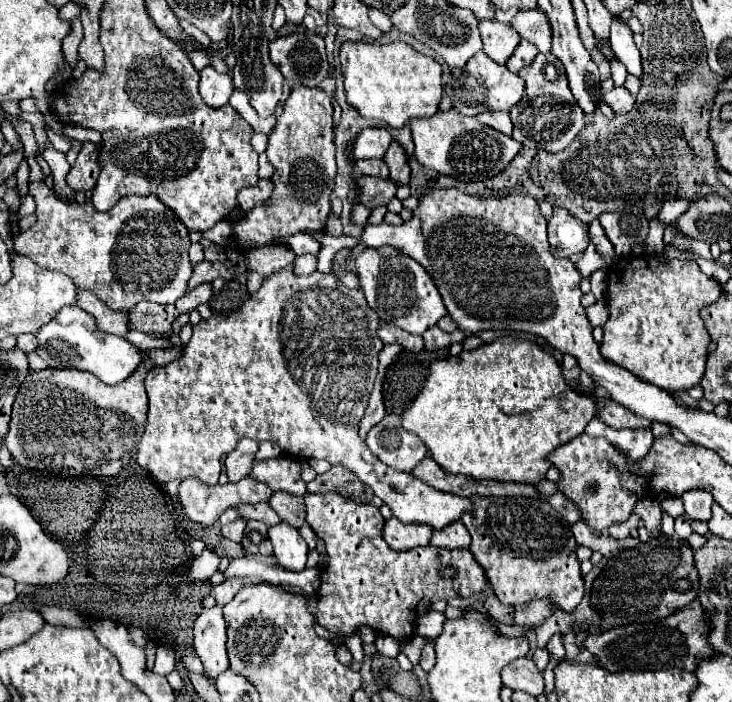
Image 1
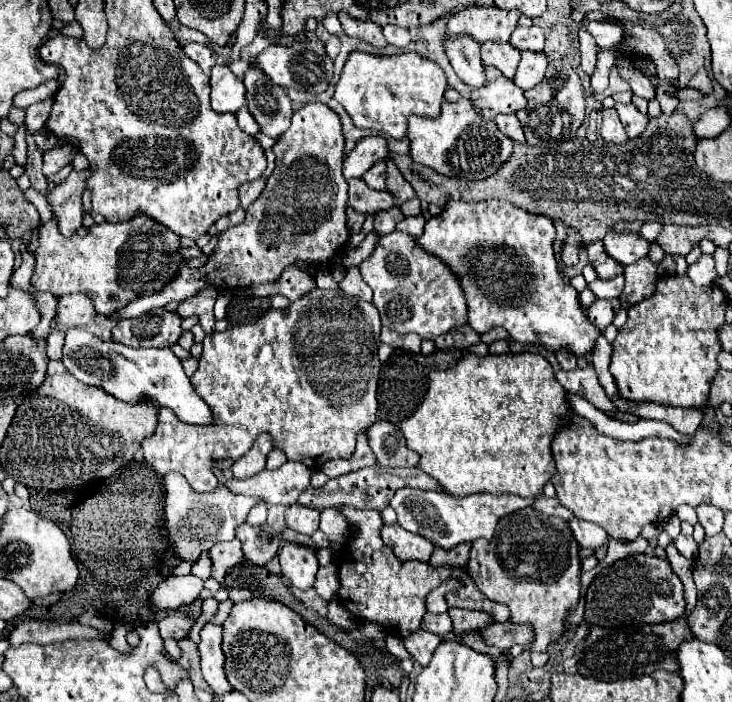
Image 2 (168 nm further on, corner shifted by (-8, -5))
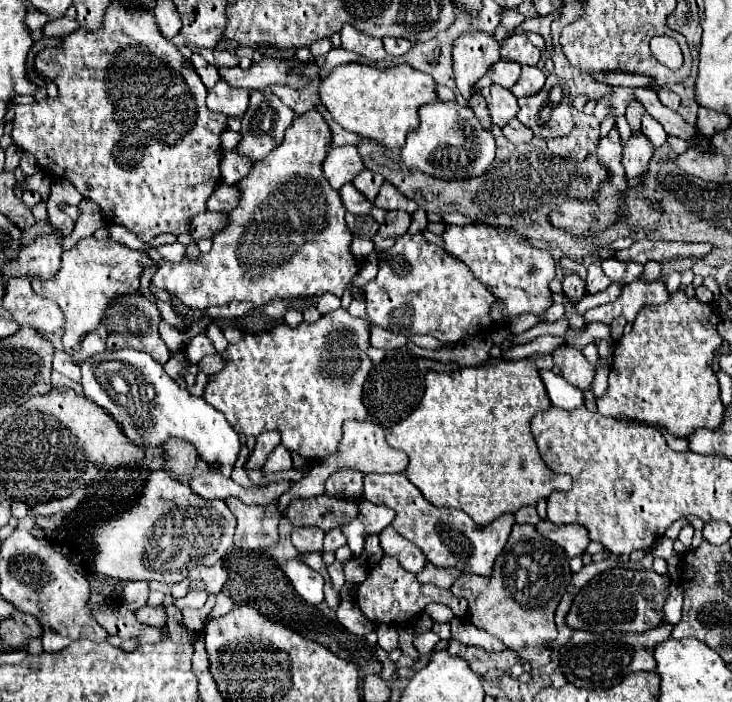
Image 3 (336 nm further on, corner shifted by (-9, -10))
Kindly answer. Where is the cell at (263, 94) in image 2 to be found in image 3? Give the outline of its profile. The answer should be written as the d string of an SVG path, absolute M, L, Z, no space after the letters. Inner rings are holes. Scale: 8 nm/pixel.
M251 91L247 113L241 117L241 143L239 153L249 155L253 161L263 159L275 147L281 145L285 129L293 123L295 111L287 107L277 95Z

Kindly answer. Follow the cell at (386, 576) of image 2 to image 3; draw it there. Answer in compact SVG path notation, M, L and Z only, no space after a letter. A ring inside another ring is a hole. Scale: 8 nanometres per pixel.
M383 557L379 563L367 569L367 579L355 587L355 603L365 613L365 617L373 623L387 623L387 625L409 625L429 603L443 603L451 607L455 617L467 619L467 599L457 597L451 589L439 589L435 585L419 583L415 573L403 571L397 559Z

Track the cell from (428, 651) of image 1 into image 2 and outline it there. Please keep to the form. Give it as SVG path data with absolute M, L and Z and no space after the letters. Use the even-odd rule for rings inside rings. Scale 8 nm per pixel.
M416 630L414 634L410 634L408 638L404 638L404 646L410 652L410 656L414 660L418 660L422 666L428 666L434 650L438 648L438 644L442 642L442 638L438 634L426 632L426 630Z

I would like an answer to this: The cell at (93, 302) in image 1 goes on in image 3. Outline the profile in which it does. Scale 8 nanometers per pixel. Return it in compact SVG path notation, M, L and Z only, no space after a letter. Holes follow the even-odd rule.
M27 275L7 279L3 307L13 313L15 321L31 325L43 333L55 333L63 329L63 311L59 311L59 305L51 303L51 299L35 295L30 284Z

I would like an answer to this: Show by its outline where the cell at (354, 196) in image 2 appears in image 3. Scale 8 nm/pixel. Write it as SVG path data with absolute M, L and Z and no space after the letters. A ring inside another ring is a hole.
M351 183L341 187L339 193L341 193L341 201L349 213L353 213L353 215L369 215L371 213L373 203L363 193L359 193Z

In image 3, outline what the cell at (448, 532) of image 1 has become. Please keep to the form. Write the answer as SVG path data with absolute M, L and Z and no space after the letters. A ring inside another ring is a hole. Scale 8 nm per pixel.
M427 563L423 567L423 571L417 573L417 579L421 583L431 583L431 585L437 585L441 589L449 589L457 581L459 575L461 573L455 571L453 567L435 567L433 563Z

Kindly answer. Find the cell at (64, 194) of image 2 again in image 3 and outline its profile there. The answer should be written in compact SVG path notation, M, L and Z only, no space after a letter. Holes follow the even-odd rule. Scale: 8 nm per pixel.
M51 225L49 233L37 235L31 245L23 247L15 261L9 263L9 269L3 269L3 275L7 277L19 277L19 275L41 275L43 279L49 279L59 271L61 263L61 241L63 233Z

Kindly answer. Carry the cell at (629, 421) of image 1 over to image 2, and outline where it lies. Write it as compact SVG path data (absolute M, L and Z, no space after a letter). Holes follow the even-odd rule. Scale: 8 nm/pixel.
M586 366L586 368L576 368L576 370L562 370L562 372L556 372L556 380L568 390L568 392L574 392L574 394L580 394L582 398L586 398L588 402L592 402L598 410L602 410L604 414L610 414L616 410L616 406L608 400L604 388L600 386L598 382L598 376L594 372L592 366Z

